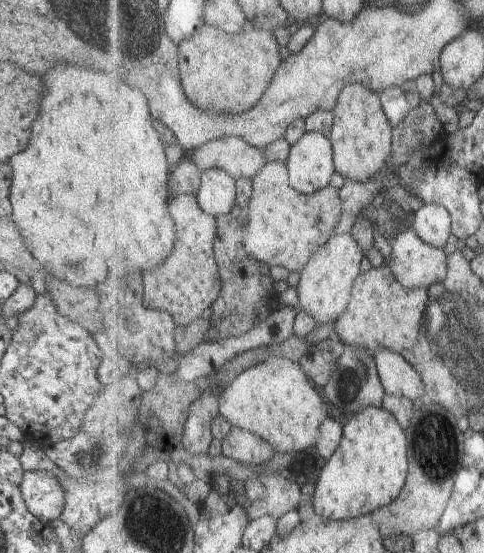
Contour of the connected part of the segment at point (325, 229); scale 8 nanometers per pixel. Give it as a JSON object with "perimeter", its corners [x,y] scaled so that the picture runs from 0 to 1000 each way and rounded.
{"perimeter":[[[558,291],[525,324],[527,347],[504,387],[512,401],[506,432],[512,452],[556,479],[628,490],[651,459],[694,425],[711,396],[705,342],[680,335],[655,351],[618,347],[605,336],[599,300],[585,291]]]}

